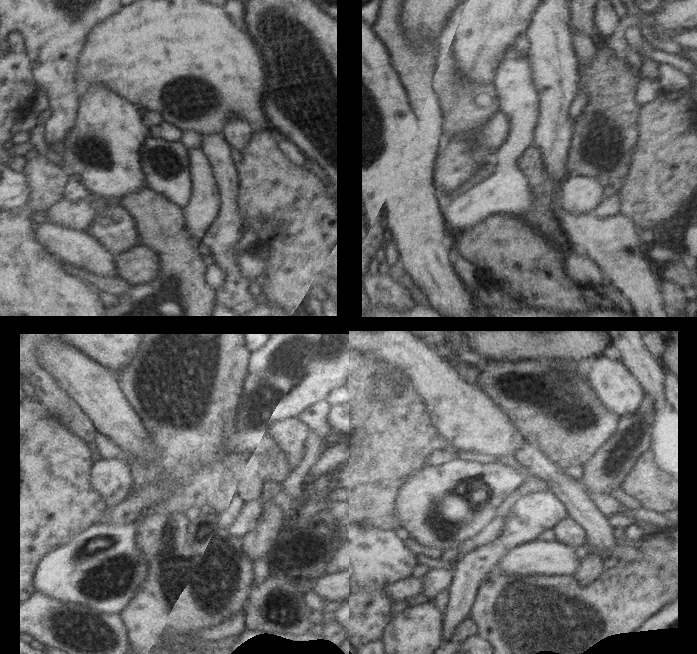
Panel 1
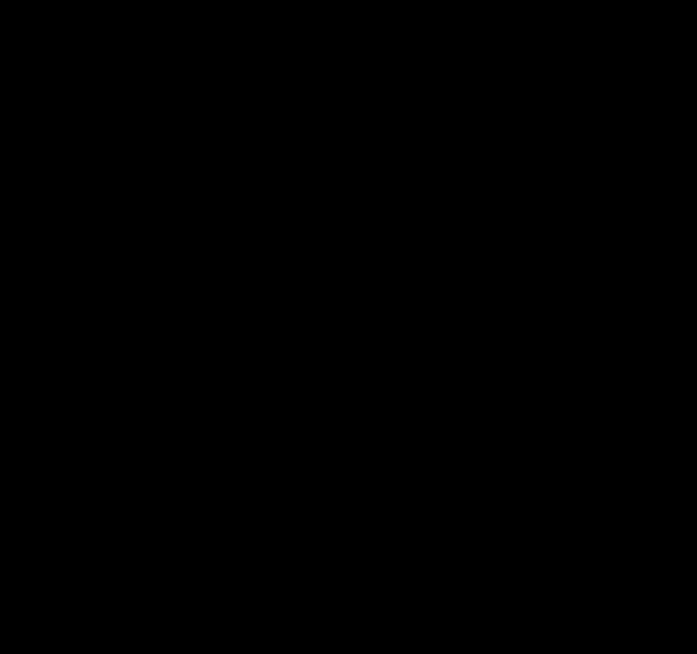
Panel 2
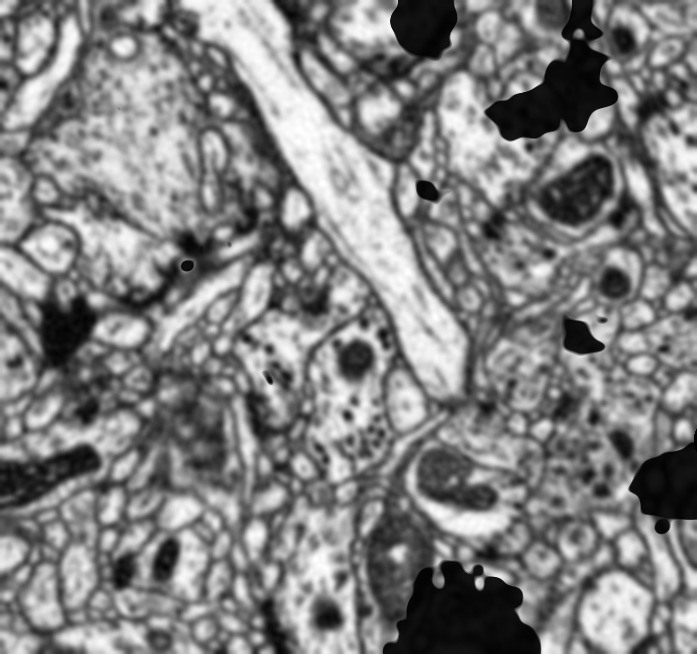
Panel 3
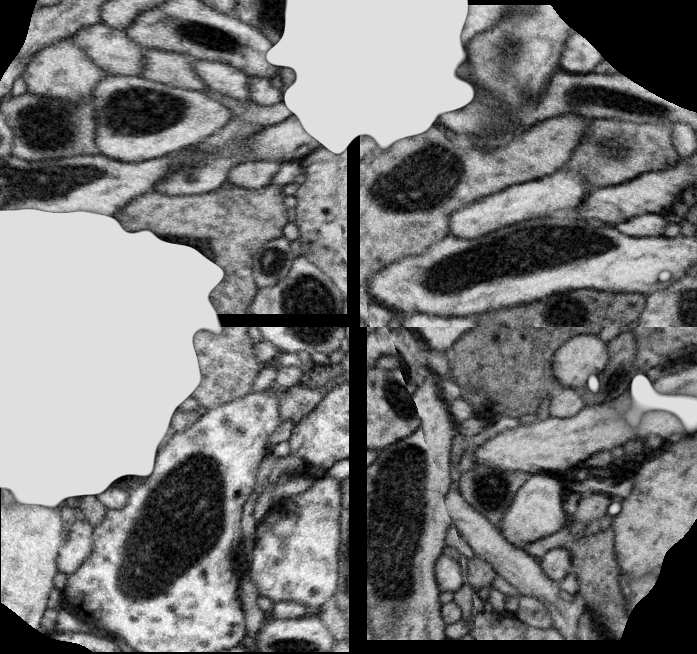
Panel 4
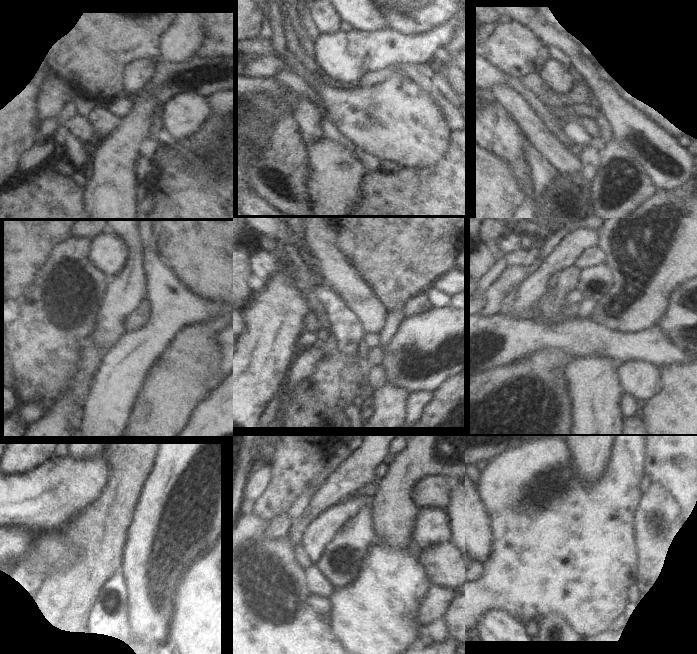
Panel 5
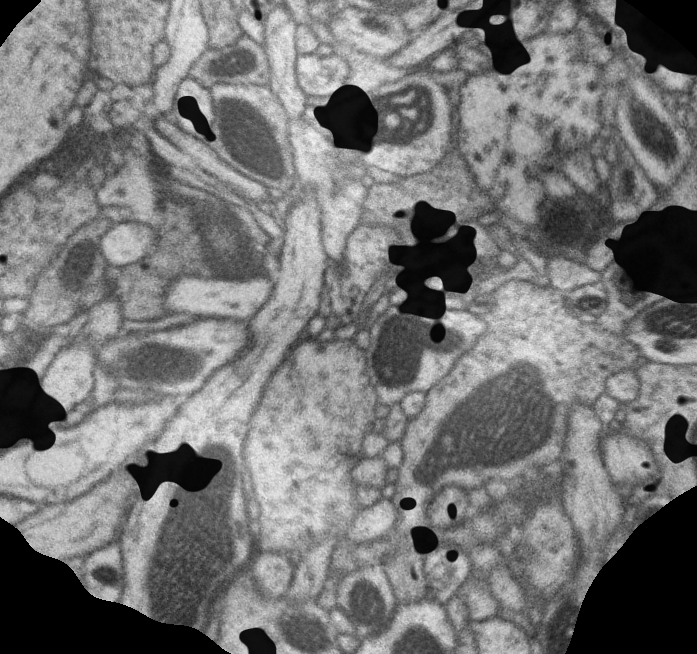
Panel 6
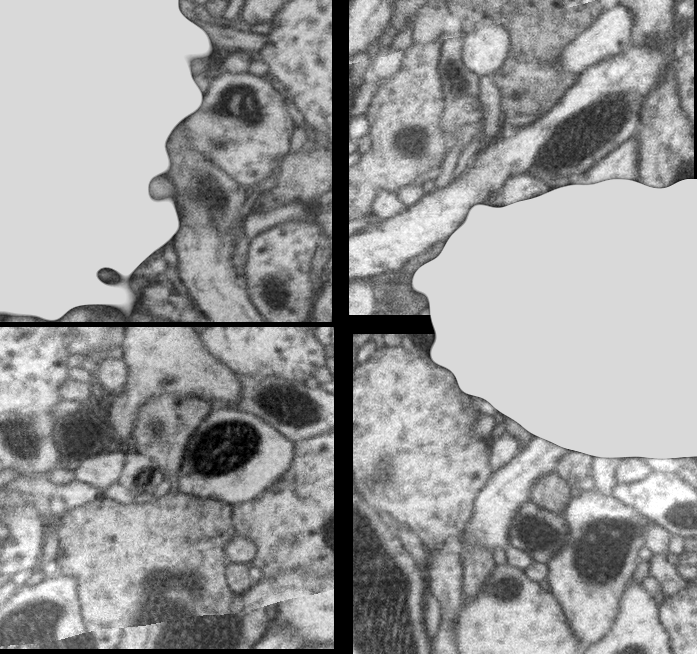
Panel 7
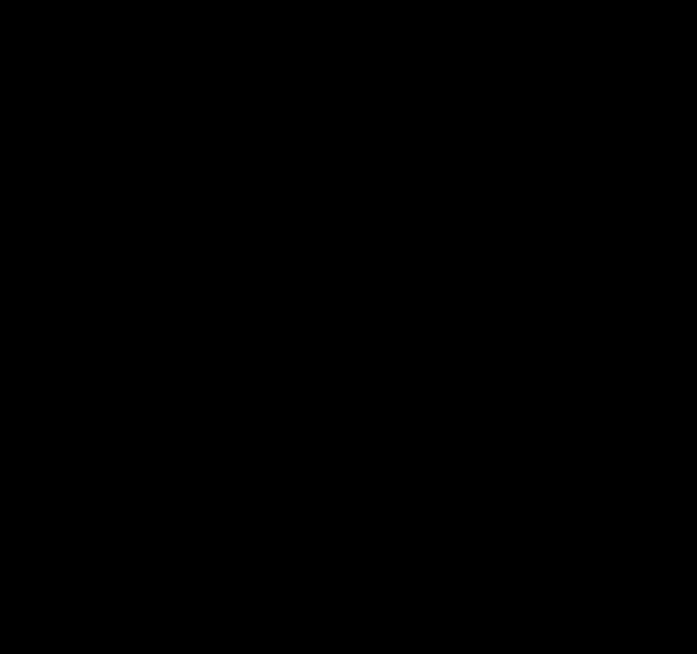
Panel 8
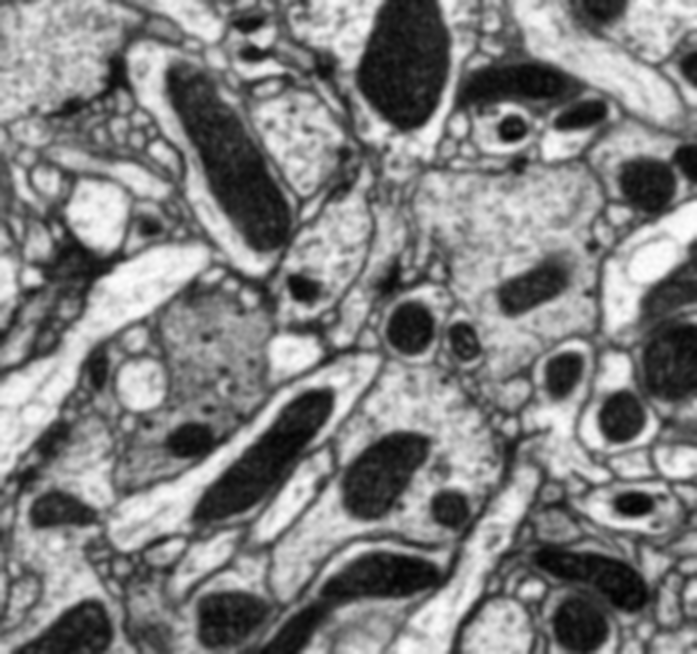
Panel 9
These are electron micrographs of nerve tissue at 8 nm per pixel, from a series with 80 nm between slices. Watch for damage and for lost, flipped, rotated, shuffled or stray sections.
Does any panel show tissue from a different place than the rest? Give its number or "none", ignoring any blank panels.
3

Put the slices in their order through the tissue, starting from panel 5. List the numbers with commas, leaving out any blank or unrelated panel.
5, 1, 6, 7, 4, 9

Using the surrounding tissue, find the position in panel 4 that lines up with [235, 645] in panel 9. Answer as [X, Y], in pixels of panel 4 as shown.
[623, 123]

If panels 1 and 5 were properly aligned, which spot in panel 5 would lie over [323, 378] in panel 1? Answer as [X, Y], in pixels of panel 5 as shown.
[437, 318]

